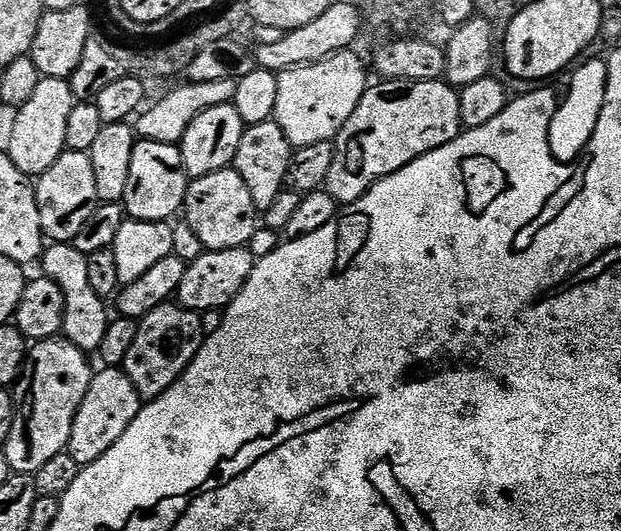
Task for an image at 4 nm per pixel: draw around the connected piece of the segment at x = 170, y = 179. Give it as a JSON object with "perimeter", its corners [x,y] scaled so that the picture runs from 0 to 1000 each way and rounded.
{"perimeter":[[[221,262],[216,298],[209,298],[209,343],[196,379],[201,401],[214,414],[275,416],[275,407],[296,390],[304,345],[295,290],[285,273]]]}

